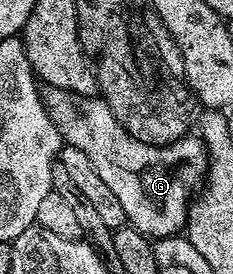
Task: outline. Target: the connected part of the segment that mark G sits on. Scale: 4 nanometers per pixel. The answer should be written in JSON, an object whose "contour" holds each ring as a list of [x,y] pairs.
{"contour":[[[51,87],[42,92],[42,100],[46,109],[50,111],[52,122],[58,128],[63,141],[69,147],[80,150],[86,155],[88,162],[92,162],[96,174],[100,174],[100,179],[112,189],[112,194],[120,198],[120,206],[124,206],[126,219],[136,231],[143,232],[151,238],[161,238],[179,235],[187,227],[192,200],[190,191],[199,187],[200,181],[208,171],[205,145],[197,135],[186,135],[165,146],[158,142],[138,141],[107,111],[103,103],[88,102],[88,106],[79,108],[75,100],[68,98],[66,93]]]}

